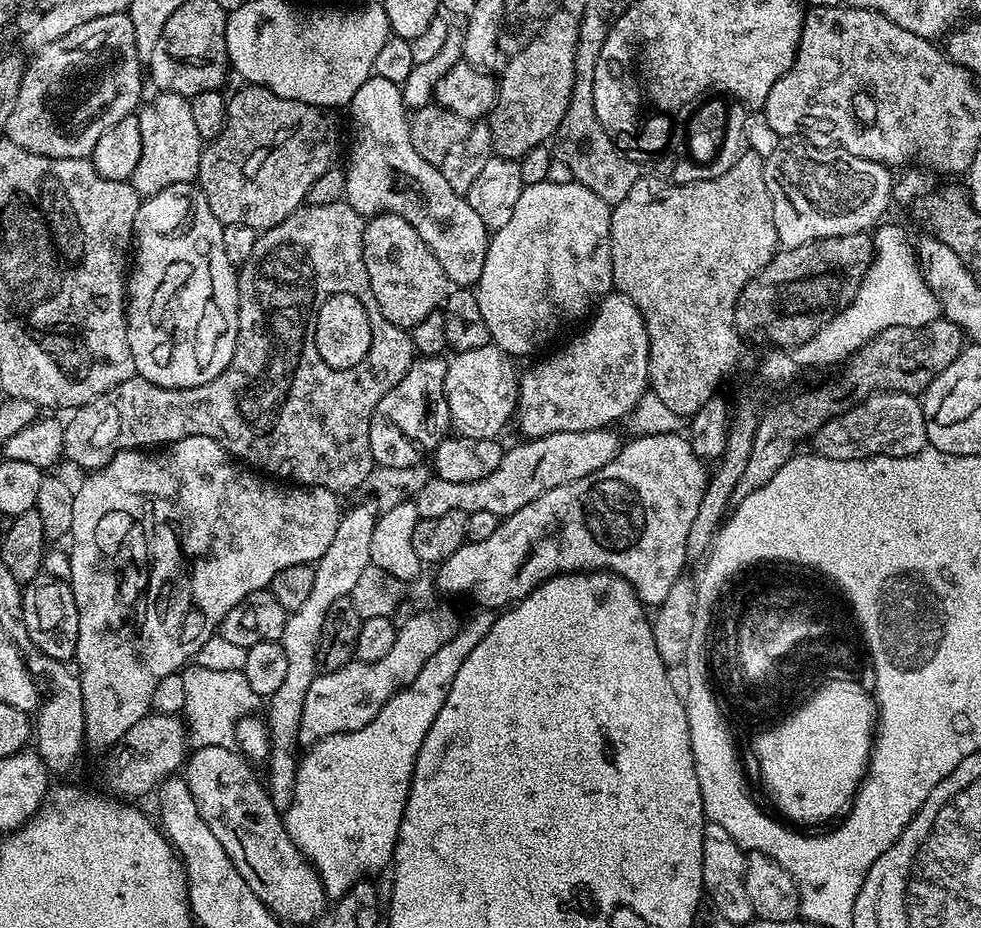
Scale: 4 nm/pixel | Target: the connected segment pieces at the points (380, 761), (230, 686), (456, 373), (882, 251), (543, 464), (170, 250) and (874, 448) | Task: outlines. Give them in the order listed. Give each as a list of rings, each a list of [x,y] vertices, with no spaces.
[[[456,640],[446,642],[444,646],[436,654],[431,655],[430,660],[419,671],[418,676],[413,681],[408,682],[404,688],[393,694],[378,712],[378,716],[374,718],[369,725],[363,726],[360,730],[354,730],[348,733],[336,733],[324,739],[319,739],[307,749],[305,756],[299,761],[296,770],[296,784],[292,787],[292,801],[288,807],[288,811],[283,813],[282,819],[284,827],[287,828],[290,838],[300,847],[300,852],[308,860],[308,863],[316,869],[316,873],[320,876],[320,881],[324,887],[324,893],[330,898],[339,898],[346,894],[346,890],[350,890],[350,886],[354,886],[360,880],[371,877],[371,872],[380,872],[389,867],[392,862],[392,855],[396,849],[396,839],[398,838],[398,830],[400,824],[404,820],[404,811],[406,810],[406,802],[408,801],[408,792],[412,789],[412,771],[416,765],[418,754],[422,750],[422,742],[426,738],[426,734],[430,730],[430,726],[434,726],[434,718],[438,718],[438,710],[442,710],[442,702],[446,702],[446,694],[450,690],[450,686],[454,682],[454,674],[456,673],[456,665],[466,662],[466,651],[457,652],[458,646]]]
[[[195,662],[189,663],[182,672],[183,689],[186,690],[185,706],[182,714],[186,719],[188,739],[196,748],[206,746],[228,746],[236,739],[236,724],[246,716],[257,711],[258,697],[250,688],[243,671],[234,670],[206,670],[206,666],[198,666]]]
[[[491,342],[480,348],[456,352],[448,360],[447,405],[450,406],[451,429],[457,435],[487,440],[501,435],[508,420],[513,419],[519,400],[520,372],[515,364],[513,357]]]
[[[884,222],[875,229],[874,240],[877,245],[884,244],[884,248],[877,247],[875,249],[872,264],[868,267],[868,272],[864,276],[862,286],[858,290],[858,294],[850,301],[842,311],[830,323],[826,325],[824,334],[844,334],[846,338],[854,332],[854,344],[848,346],[864,345],[864,324],[889,324],[891,328],[898,327],[924,327],[928,323],[941,319],[942,309],[940,301],[930,290],[930,286],[924,280],[924,273],[921,265],[918,263],[917,253],[914,251],[914,244],[908,241],[908,236],[896,224],[888,224]]]
[[[611,427],[582,430],[581,432],[555,432],[549,436],[538,436],[525,439],[525,444],[509,447],[504,453],[502,462],[494,474],[486,474],[486,478],[478,478],[478,482],[446,482],[431,478],[415,493],[416,516],[426,518],[442,518],[442,514],[474,511],[490,511],[491,514],[503,518],[522,510],[534,498],[546,494],[546,490],[554,490],[554,486],[562,486],[565,482],[574,482],[578,478],[586,478],[594,474],[594,470],[602,470],[606,462],[610,462],[619,454],[622,439]]]
[[[195,183],[171,184],[166,190],[158,190],[158,194],[141,199],[140,208],[134,218],[134,267],[126,281],[126,315],[128,318],[128,341],[130,342],[130,354],[134,358],[136,375],[144,380],[154,382],[163,388],[193,388],[202,386],[218,374],[222,374],[232,364],[234,350],[240,333],[240,314],[242,311],[242,296],[240,300],[240,284],[236,281],[237,265],[226,258],[226,246],[224,245],[225,225],[210,210],[210,202],[206,202],[204,193]]]
[[[877,392],[874,396],[866,397],[861,404],[855,404],[840,416],[830,418],[826,426],[810,437],[810,444],[816,447],[813,448],[815,455],[835,460],[866,460],[869,456],[917,456],[928,444],[926,408],[918,401],[915,395],[902,392]]]

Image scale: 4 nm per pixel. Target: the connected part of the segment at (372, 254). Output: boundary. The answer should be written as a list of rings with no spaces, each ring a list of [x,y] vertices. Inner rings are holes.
[[[385,213],[367,221],[364,261],[366,274],[372,283],[372,295],[390,323],[411,330],[445,303],[450,288],[448,275],[442,270],[438,258],[434,258],[430,246],[422,242],[418,230],[414,230],[406,218]]]

